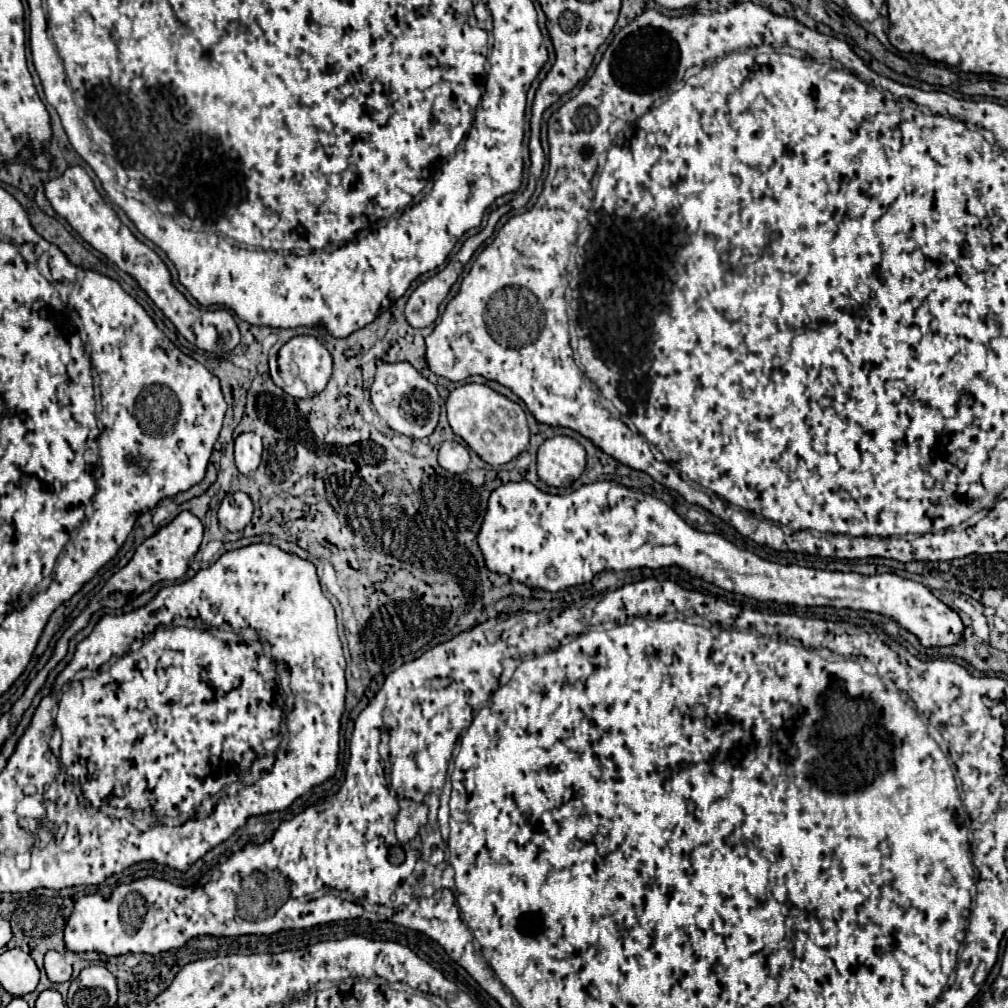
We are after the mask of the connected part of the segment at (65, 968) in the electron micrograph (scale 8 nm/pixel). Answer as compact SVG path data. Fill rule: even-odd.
M48 951L46 953L44 969L46 969L48 979L54 981L54 983L62 983L62 981L68 981L72 977L72 965L58 951Z

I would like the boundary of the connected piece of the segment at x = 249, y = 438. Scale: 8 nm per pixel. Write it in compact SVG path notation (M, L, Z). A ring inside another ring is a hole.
M242 433L234 441L236 467L242 475L248 475L258 469L262 461L262 439L256 433Z

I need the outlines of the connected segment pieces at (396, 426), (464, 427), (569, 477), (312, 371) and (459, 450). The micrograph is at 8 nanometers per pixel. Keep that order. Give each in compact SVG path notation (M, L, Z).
M384 363L378 367L370 387L372 403L378 415L396 431L414 439L430 437L440 417L440 397L436 387L424 379L410 363Z
M466 383L454 389L446 399L446 411L452 431L462 437L480 459L494 467L512 461L528 447L528 423L522 407L486 385Z
M570 437L546 439L538 449L538 477L550 487L570 487L586 467L586 449Z
M312 335L292 337L278 351L278 367L272 371L272 379L278 387L282 387L288 395L296 399L308 399L318 395L332 375L332 357L330 351Z
M444 441L438 451L438 463L450 473L466 473L470 467L470 453L456 441Z

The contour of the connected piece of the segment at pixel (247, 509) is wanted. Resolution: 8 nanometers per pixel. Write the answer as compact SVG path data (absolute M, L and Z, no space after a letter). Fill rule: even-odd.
M232 493L226 495L220 509L218 509L218 521L224 529L236 533L242 531L252 519L252 501L246 493Z

